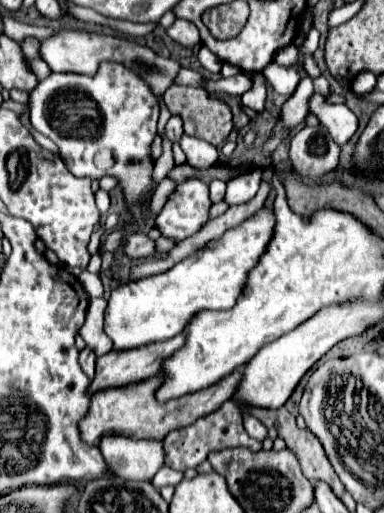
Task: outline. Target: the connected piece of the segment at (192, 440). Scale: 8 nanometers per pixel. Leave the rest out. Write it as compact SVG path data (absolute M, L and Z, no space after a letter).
M228 400L214 414L202 416L194 424L170 432L164 438L164 450L166 450L164 464L172 470L184 472L188 468L198 468L208 458L210 452L218 452L218 450L226 450L226 448L240 448L240 446L250 448L254 452L262 450L262 442L258 442L246 434L244 426L242 426L242 418L238 418L238 408L234 408L234 404L230 404L230 400Z

